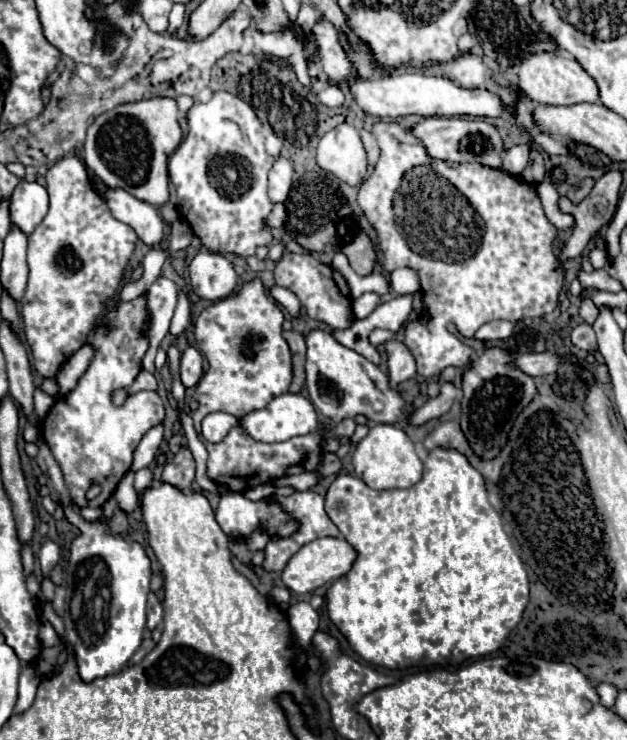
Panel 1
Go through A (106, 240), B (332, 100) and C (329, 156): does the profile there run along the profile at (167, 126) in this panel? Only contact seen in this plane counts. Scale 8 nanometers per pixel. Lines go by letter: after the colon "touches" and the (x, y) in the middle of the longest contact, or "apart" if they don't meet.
A: touches (84, 163)
B: apart
C: apart

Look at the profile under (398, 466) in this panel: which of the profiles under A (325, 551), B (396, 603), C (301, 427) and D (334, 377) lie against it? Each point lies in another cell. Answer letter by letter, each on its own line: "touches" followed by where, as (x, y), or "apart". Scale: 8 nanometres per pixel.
A: apart
B: touches (390, 488)
C: apart
D: touches (385, 423)

